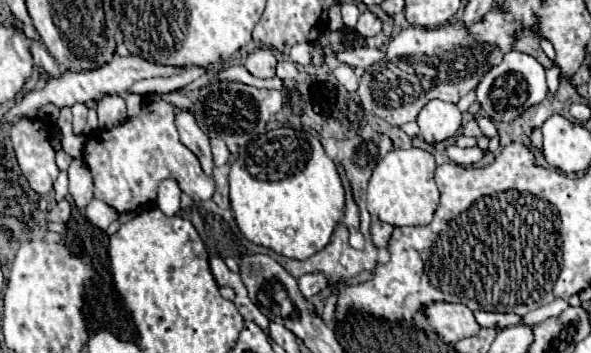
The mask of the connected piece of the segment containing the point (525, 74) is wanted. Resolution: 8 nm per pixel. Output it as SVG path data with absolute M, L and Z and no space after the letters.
M517 50L505 54L505 60L499 66L491 68L477 86L477 102L481 104L485 116L495 122L513 122L527 108L543 102L545 98L547 98L547 82L543 66L537 60L533 60L533 56Z

